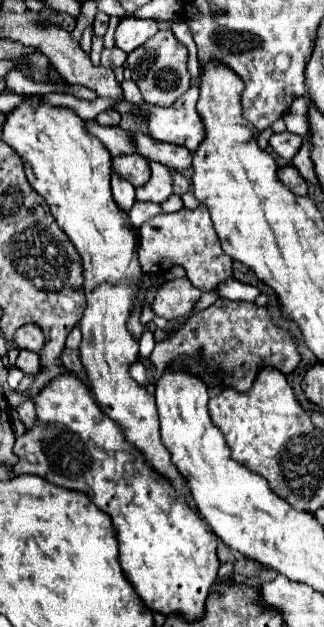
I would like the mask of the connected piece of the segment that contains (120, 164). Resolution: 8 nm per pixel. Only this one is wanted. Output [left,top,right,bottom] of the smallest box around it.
[112,153,150,187]

